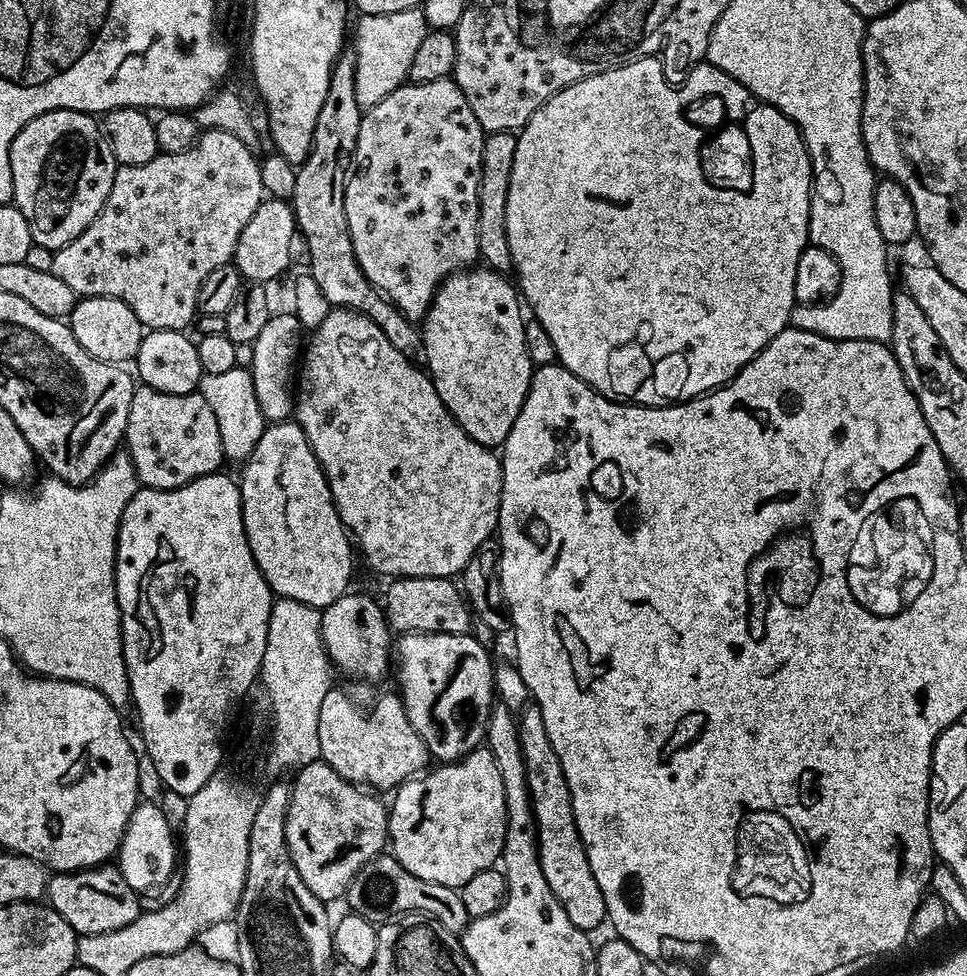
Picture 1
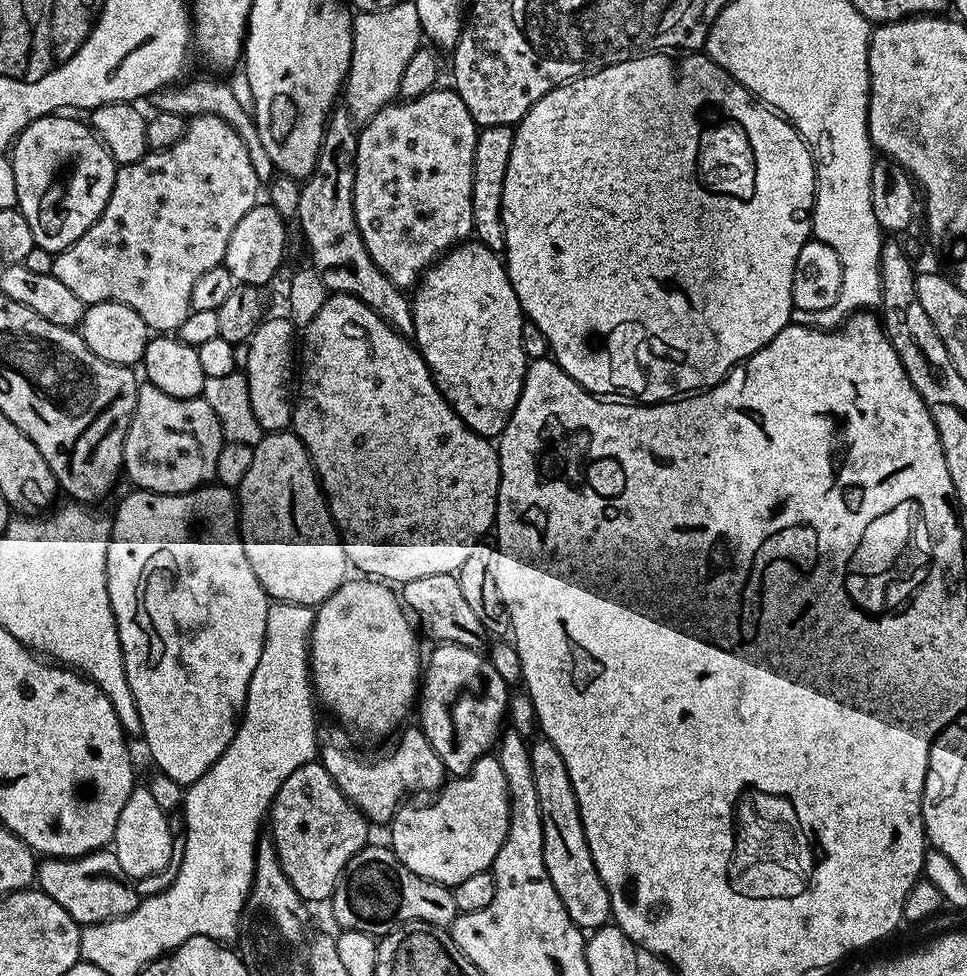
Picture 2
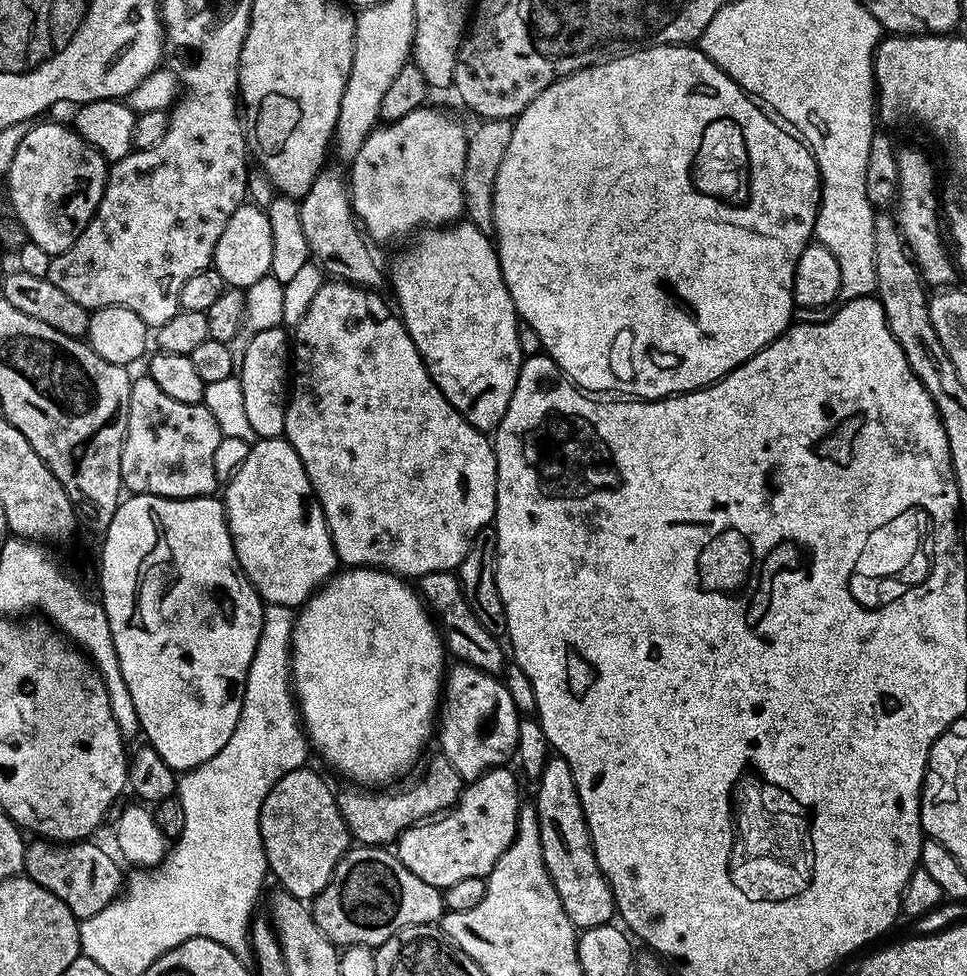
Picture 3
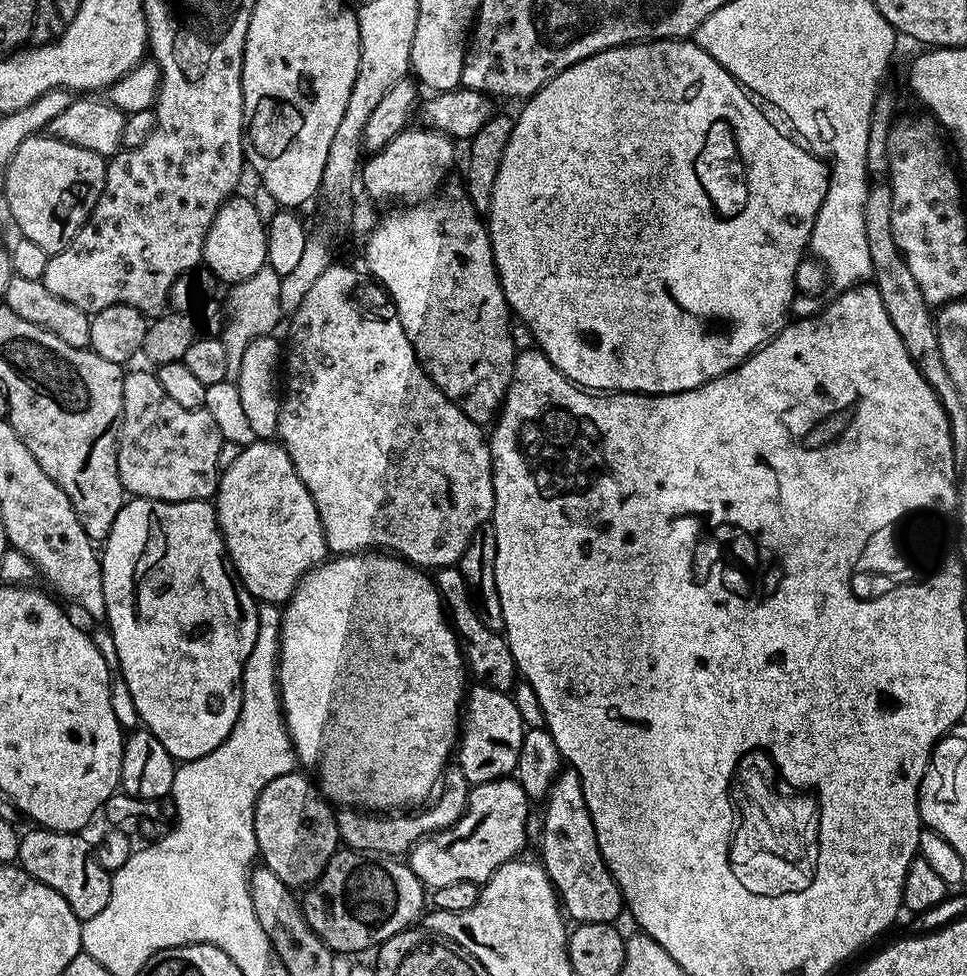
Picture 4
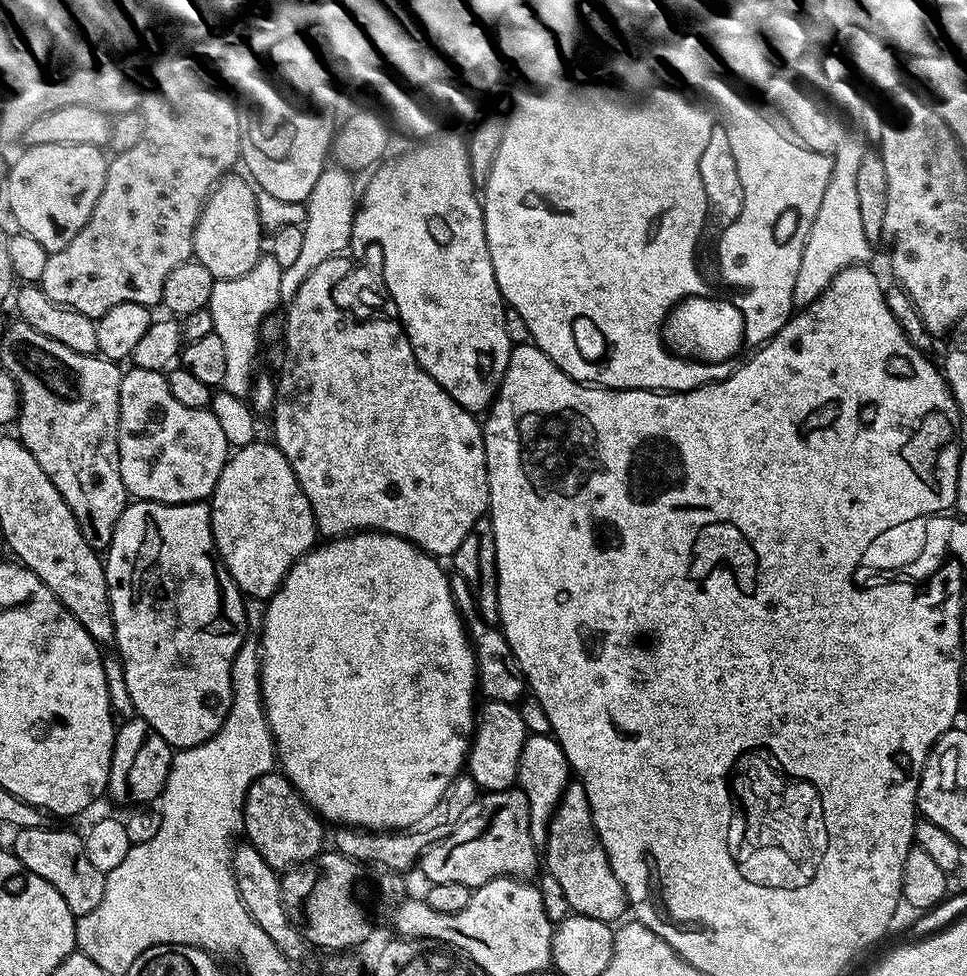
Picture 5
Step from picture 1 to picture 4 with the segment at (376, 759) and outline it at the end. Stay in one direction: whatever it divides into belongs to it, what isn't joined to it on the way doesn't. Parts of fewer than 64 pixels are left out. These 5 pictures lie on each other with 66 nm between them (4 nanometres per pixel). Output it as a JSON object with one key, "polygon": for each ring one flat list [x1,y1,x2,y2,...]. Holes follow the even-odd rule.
{"polygon":[[449,763,444,769,442,787,439,789,440,804,429,803,419,810,400,810,395,814,373,814,371,811,351,806,341,807,336,812,340,843,343,847,353,848,355,852,373,852,379,856,403,857,411,852,419,840,452,825,467,808,469,791,468,779,466,774,462,774,459,764]]}

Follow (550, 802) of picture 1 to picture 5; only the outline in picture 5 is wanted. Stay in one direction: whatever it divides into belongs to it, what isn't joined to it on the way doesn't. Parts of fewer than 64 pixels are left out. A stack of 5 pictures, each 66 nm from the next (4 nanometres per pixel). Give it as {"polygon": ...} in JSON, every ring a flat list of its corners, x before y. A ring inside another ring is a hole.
{"polygon":[[570,782,566,786,558,802,558,810,548,827,548,839,548,872,556,879,565,902,572,907,569,909,577,916,605,922,619,921,619,916,628,908,628,899,624,896,622,882,618,882,610,866,610,858,606,858,606,850,598,838,598,830,590,814,590,798,586,798,583,784]]}

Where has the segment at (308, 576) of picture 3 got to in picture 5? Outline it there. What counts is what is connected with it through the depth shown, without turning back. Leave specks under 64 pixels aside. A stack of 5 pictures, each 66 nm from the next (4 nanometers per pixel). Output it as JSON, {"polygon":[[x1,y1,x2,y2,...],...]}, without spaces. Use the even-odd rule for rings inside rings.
{"polygon":[[253,442,244,447,237,447,229,455,226,466,218,478,210,497,212,513,212,543,219,563,230,574,230,578,240,587,245,597,267,602,280,589,289,570,301,560,307,552,311,552,318,540,316,519,310,510,310,502,306,494,302,494,302,486,298,486,298,478,294,478,294,470,290,470,290,462,277,448,275,443,260,444]]}

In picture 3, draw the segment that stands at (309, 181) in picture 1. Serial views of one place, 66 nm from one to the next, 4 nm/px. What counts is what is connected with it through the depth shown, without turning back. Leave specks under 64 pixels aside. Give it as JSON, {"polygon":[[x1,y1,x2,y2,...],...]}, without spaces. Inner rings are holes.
{"polygon":[[335,163,326,165,321,172,319,169,313,175,312,183,308,185,299,201,302,230,306,230,309,253,331,279,344,280,364,290,379,289,383,280,385,283,385,273,384,276,380,273,380,268,368,249,369,241,356,219,356,213,352,210,350,180,346,175,345,165]]}

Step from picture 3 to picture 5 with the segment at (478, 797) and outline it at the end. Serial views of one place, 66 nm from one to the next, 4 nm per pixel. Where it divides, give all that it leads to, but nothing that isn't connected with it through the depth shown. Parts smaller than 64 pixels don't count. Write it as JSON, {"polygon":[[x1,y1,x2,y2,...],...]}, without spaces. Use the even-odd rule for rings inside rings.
{"polygon":[[513,786,506,790,487,793,483,798,484,801,479,801,480,813,477,816,462,821,445,840,437,839,429,844,421,856,418,868,419,871,424,871,428,884,459,882,461,886,475,890,499,876,532,878,535,874,538,849,530,838,530,810,526,806,526,794,522,794,519,786]]}

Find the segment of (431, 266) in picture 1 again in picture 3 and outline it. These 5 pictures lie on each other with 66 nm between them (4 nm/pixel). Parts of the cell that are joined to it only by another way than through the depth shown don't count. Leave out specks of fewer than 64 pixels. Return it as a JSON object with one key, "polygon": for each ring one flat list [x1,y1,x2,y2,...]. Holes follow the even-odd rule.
{"polygon":[[431,106,373,129,350,164,352,210,373,241,392,244,417,230,451,226,465,215,462,181,469,135,450,113]]}

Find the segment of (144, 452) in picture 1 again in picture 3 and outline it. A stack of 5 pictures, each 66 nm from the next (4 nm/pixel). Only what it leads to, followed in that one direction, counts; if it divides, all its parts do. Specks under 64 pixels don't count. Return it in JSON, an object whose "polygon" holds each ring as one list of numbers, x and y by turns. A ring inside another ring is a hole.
{"polygon":[[146,374,137,375,130,390,130,410,122,446,122,474,120,483,132,494,154,494,171,500,185,500,195,496,210,496,216,488,216,455,220,452,222,435,214,415,201,402,187,404,170,398]]}

